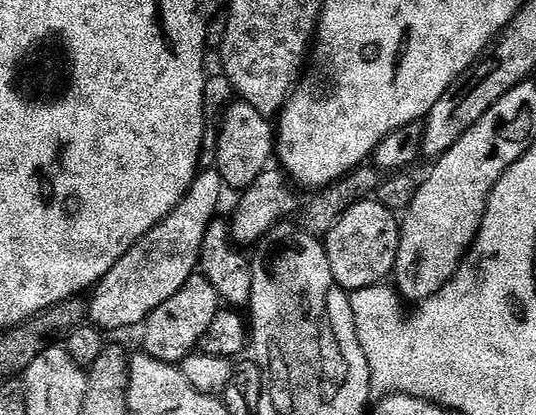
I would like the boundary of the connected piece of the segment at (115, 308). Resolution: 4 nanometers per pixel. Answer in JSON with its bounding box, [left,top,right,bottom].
[88,172,224,331]

